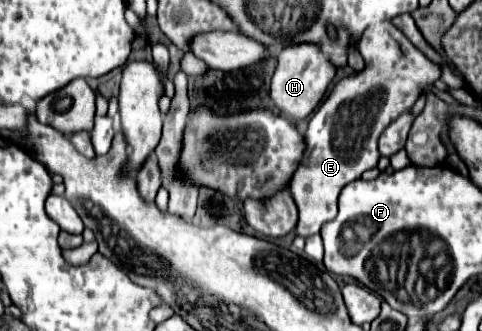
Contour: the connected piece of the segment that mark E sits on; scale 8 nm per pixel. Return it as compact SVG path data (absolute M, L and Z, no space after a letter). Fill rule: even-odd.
M390 21L366 27L358 41L358 51L364 59L364 69L336 83L304 133L308 147L290 181L290 193L300 213L296 233L302 237L320 233L322 223L334 219L342 187L360 179L366 169L376 167L380 159L378 137L382 131L396 115L412 109L424 89L438 81L442 73L442 65L430 61Z

